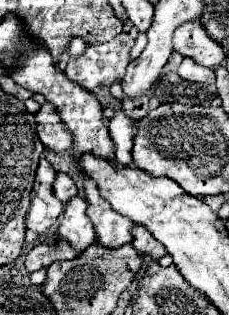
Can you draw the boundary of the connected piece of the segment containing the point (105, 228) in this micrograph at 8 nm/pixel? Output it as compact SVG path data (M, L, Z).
M82 172L82 178L84 178L84 190L86 190L86 202L88 202L86 216L94 224L98 244L104 244L108 248L120 248L132 242L132 234L130 234L132 222L126 216L112 210L112 206L98 194L94 180L90 180L84 172Z

